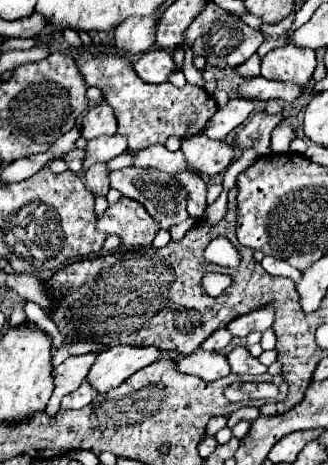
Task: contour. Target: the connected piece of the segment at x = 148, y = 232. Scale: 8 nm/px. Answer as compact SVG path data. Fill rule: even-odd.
M120 198L116 204L108 206L104 216L98 220L96 228L104 234L120 236L124 246L150 246L160 226L144 206L132 198Z

